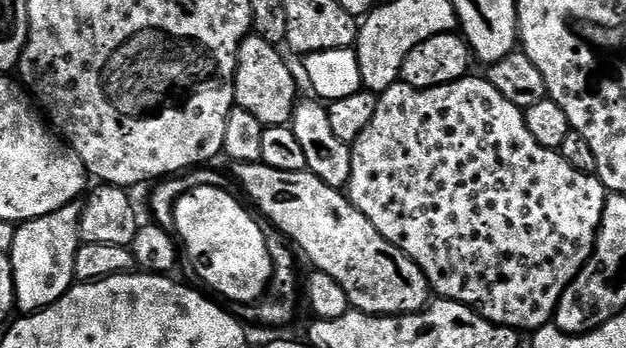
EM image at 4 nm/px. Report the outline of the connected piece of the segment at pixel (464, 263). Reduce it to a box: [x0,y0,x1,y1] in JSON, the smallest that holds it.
[345,75,609,331]

